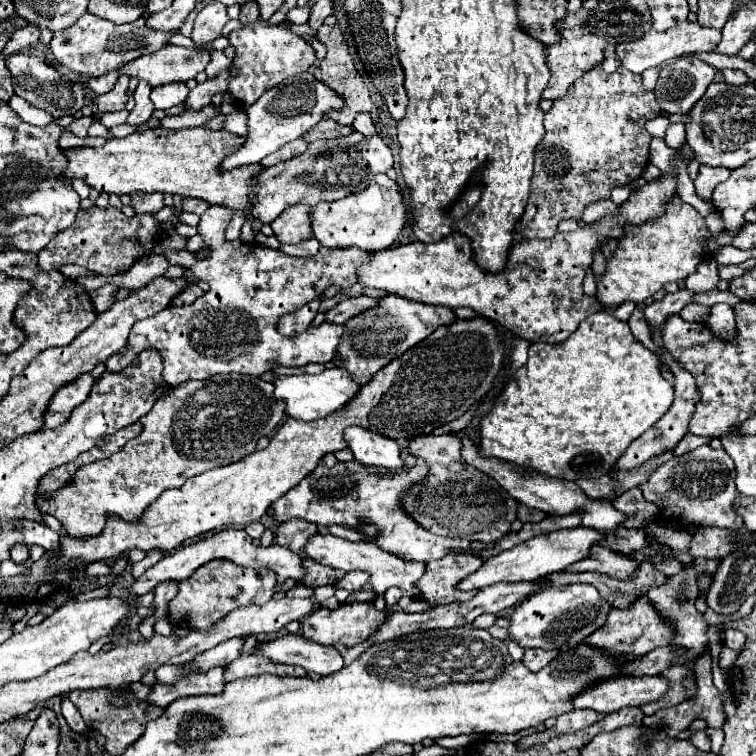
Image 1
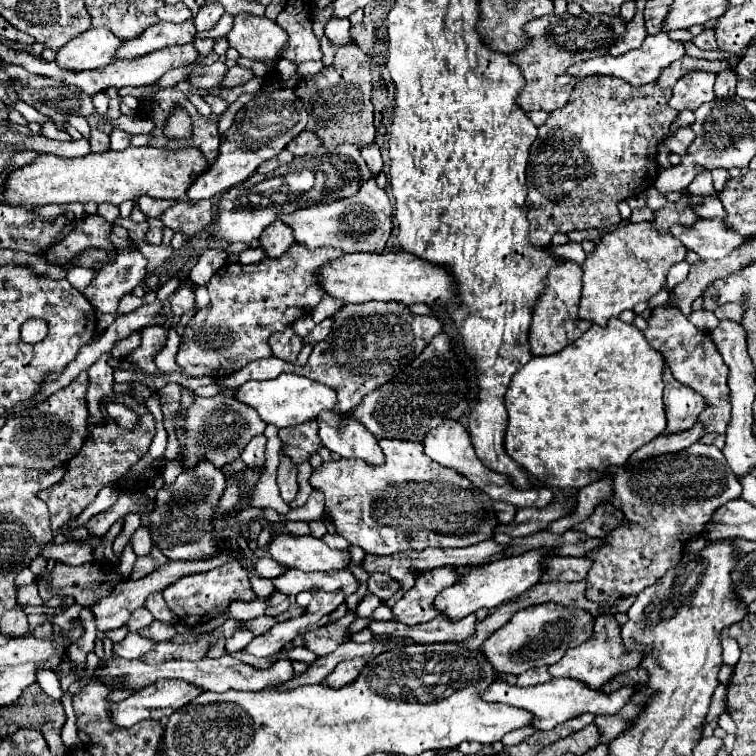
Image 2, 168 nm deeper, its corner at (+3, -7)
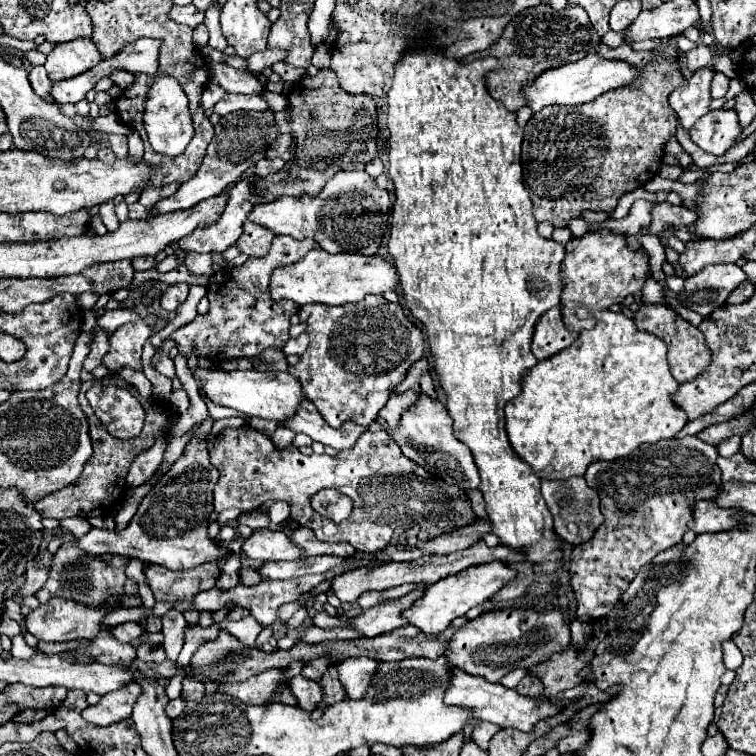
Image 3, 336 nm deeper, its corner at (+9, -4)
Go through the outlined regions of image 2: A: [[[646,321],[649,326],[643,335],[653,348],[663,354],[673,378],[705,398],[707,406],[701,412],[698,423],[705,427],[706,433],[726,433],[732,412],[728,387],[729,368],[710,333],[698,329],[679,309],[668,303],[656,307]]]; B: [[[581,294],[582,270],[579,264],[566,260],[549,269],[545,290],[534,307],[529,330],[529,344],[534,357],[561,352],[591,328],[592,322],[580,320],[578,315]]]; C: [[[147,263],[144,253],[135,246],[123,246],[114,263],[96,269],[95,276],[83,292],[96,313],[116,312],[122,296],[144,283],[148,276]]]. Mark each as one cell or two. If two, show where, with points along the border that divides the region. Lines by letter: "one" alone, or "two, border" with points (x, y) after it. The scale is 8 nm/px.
A: one
B: one
C: one

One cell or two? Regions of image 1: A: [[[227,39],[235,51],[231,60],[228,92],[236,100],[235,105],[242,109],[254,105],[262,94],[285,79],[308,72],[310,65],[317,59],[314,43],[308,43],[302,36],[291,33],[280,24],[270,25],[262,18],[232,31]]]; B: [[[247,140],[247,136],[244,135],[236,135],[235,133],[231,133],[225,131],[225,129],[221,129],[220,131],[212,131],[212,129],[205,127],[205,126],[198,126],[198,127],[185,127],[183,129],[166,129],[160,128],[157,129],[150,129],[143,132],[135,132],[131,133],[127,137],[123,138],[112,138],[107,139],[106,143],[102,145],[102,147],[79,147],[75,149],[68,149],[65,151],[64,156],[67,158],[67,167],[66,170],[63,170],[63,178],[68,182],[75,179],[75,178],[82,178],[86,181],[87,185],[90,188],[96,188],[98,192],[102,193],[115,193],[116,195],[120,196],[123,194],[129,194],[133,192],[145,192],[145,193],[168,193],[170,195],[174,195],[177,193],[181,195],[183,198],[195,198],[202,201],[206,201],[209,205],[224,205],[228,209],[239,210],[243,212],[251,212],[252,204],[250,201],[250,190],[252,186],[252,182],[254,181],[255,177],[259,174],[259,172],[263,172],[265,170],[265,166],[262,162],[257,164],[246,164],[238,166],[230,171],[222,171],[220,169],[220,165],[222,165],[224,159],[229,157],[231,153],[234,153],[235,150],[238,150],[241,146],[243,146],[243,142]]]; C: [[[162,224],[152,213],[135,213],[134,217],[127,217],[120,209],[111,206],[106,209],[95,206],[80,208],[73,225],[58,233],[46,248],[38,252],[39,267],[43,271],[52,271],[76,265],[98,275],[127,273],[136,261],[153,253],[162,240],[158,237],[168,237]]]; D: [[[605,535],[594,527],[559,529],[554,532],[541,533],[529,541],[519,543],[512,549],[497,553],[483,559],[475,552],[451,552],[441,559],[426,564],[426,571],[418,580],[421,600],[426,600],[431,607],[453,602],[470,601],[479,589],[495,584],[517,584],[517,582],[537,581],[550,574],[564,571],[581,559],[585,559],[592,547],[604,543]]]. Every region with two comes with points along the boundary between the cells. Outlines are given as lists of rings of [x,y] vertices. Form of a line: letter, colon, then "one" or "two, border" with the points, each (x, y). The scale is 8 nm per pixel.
A: one
B: one
C: one
D: two, border (484, 559), (478, 568), (457, 584), (457, 587), (461, 590), (474, 588), (477, 590)

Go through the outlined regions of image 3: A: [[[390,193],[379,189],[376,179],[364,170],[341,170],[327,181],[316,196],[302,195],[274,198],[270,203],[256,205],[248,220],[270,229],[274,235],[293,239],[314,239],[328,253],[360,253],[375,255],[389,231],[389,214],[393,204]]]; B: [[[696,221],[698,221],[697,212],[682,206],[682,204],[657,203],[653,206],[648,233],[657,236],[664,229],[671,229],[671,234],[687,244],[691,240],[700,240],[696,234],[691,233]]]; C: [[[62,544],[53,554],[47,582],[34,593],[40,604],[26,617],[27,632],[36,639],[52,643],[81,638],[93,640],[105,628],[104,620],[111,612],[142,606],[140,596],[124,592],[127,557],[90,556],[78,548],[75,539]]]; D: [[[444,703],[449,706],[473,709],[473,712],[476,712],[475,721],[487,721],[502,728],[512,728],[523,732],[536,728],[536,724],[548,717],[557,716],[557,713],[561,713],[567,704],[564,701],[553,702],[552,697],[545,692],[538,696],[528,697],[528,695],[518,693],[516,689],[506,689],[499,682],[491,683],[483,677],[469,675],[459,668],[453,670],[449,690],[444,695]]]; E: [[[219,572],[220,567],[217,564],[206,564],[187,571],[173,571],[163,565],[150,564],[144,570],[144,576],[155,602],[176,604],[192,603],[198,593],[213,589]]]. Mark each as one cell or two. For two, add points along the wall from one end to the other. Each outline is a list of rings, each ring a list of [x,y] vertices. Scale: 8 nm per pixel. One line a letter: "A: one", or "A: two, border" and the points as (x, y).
A: one
B: one
C: two, border (40, 604), (53, 596), (62, 596), (97, 605), (111, 593), (119, 593), (122, 607)
D: one
E: one

